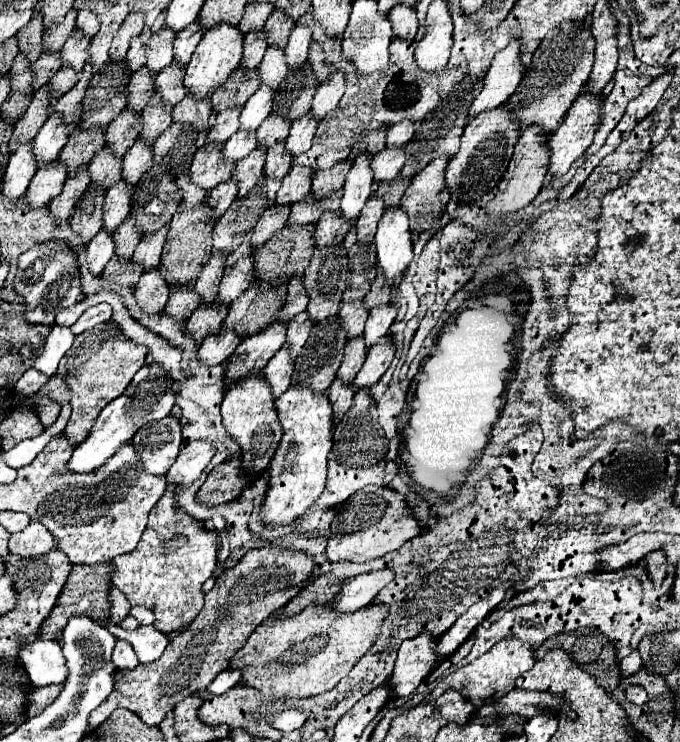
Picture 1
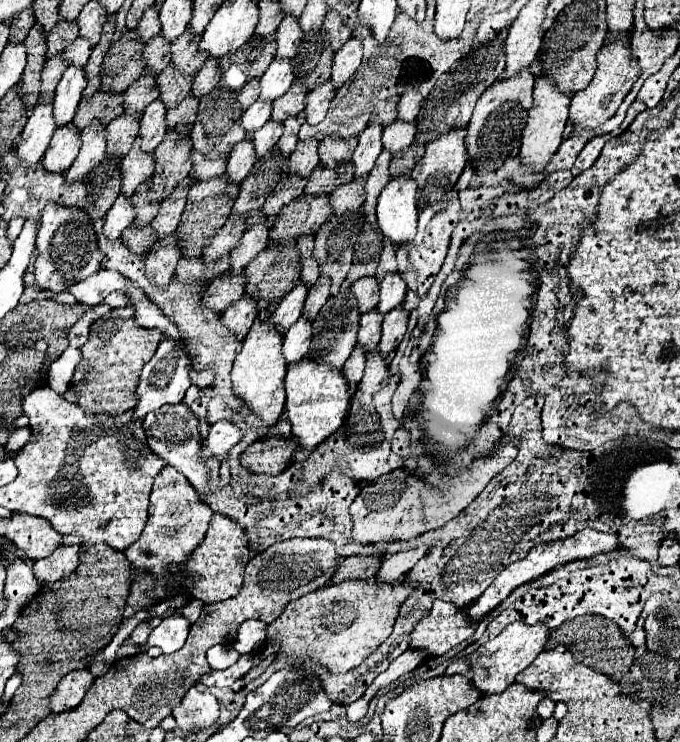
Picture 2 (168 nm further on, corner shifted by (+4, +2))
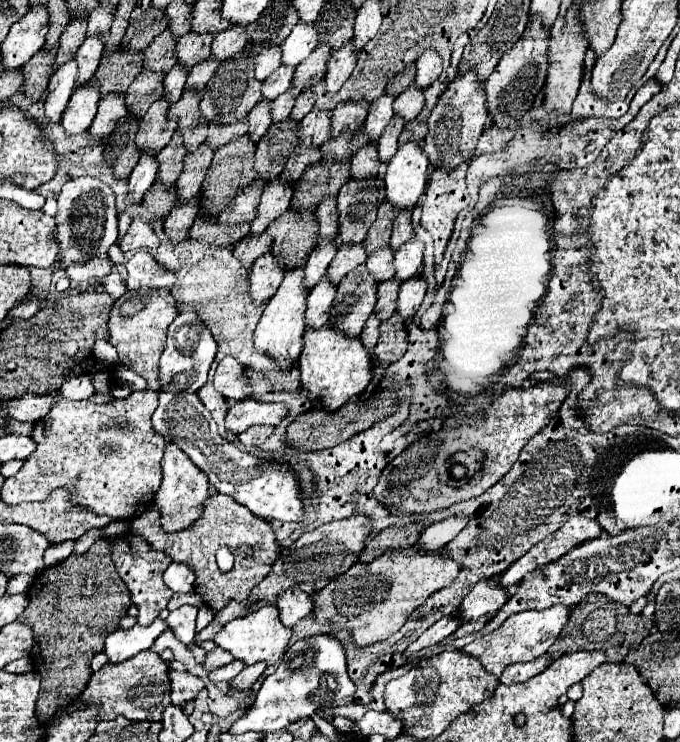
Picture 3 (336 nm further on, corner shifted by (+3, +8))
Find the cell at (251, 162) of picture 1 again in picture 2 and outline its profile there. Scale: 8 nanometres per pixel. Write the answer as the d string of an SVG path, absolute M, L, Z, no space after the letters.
M267 121L267 125L253 135L253 147L255 147L255 157L261 157L269 153L269 149L275 147L277 139L283 133L283 125L275 121Z

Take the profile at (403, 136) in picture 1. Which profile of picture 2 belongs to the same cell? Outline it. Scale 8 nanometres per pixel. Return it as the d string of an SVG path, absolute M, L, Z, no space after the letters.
M407 93L405 97L401 97L399 105L397 105L397 119L411 123L415 121L417 113L419 113L419 103L423 97L417 97L417 93Z

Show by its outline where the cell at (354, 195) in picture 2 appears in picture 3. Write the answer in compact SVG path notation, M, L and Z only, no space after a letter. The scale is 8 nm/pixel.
M368 143L366 147L358 149L358 153L354 153L350 171L352 171L354 179L368 179L368 177L378 175L380 165L382 163L378 159L378 147L374 143Z

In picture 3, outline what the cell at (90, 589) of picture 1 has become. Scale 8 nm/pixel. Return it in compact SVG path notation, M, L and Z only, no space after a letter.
M100 539L98 543L94 543L84 555L70 555L70 559L40 571L28 591L28 597L30 597L30 603L26 611L18 617L18 621L22 621L34 631L34 647L30 651L30 657L32 657L34 669L42 675L42 691L38 695L36 715L38 719L42 719L42 723L46 723L48 719L52 719L52 715L60 705L70 701L74 695L82 693L82 689L92 677L92 671L90 671L92 657L104 651L106 637L118 629L120 619L126 615L132 601L130 601L128 587L122 583L122 579L116 573L116 567L110 555L110 543L106 539Z

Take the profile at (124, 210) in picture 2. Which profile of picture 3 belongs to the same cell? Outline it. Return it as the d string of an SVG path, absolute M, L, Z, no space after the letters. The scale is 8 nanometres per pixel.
M142 155L138 165L134 167L134 171L130 173L130 201L142 201L144 193L150 189L150 185L154 183L156 179L156 173L158 173L158 159L156 155Z

